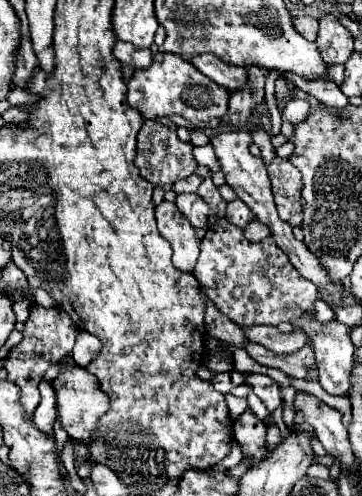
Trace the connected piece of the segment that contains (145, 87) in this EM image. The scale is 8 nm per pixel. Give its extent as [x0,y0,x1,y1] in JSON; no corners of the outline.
[128,53,230,123]

